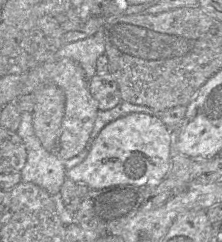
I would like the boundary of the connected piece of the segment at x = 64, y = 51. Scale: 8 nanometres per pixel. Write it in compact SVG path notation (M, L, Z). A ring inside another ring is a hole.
M103 27L89 38L64 45L49 61L57 61L64 58L74 60L82 67L85 77L89 80L97 74L96 61L104 53L105 34Z

